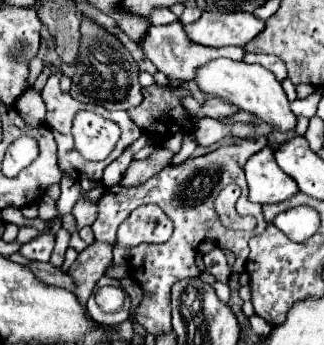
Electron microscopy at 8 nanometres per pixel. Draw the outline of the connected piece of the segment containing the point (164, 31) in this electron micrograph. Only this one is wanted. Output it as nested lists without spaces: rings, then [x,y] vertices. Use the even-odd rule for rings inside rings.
[[[180,22],[174,24],[166,24],[166,26],[150,26],[148,32],[144,34],[144,38],[138,42],[138,48],[144,52],[144,56],[160,70],[164,72],[168,78],[178,78],[178,80],[192,80],[196,68],[200,68],[202,64],[226,56],[232,60],[242,60],[244,58],[244,48],[236,48],[236,46],[226,46],[226,48],[206,48],[200,44],[194,44],[186,38],[184,28]]]

